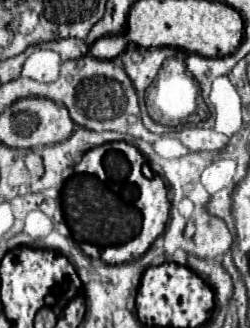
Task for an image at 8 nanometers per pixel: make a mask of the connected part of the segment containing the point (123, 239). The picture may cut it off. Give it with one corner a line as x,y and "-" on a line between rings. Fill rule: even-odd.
116,141
116,143
104,143
100,147
90,149
82,157
82,161
74,167
72,177
66,181
62,189
62,211
64,211
64,221
72,233
72,239
88,255
94,255
98,251
98,257
106,263
134,261
142,257
148,251
148,247
156,241
156,237
164,231
164,225
170,215
168,191
160,175
148,179
142,173
144,163
146,163
144,155
134,145

